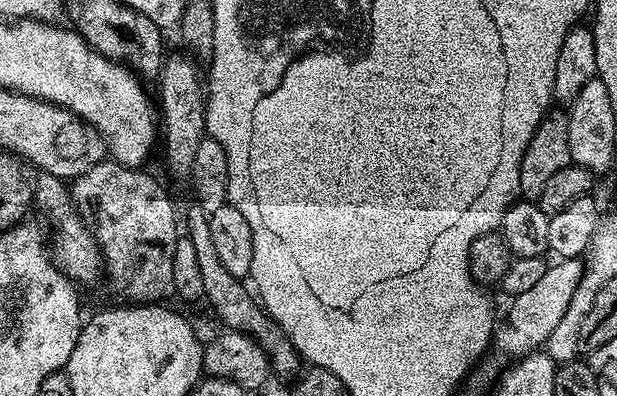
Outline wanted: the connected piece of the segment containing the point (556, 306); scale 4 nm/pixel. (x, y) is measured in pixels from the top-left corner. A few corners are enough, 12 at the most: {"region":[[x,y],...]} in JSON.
{"region":[[580,259],[553,262],[515,296],[494,331],[507,361],[541,350],[584,276]]}

